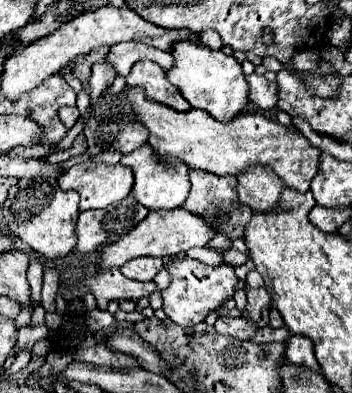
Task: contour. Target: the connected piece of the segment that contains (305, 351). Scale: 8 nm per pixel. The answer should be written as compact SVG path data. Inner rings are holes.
M291 336L287 342L287 352L285 360L293 366L305 366L309 370L319 370L317 358L313 354L313 344L305 336Z

